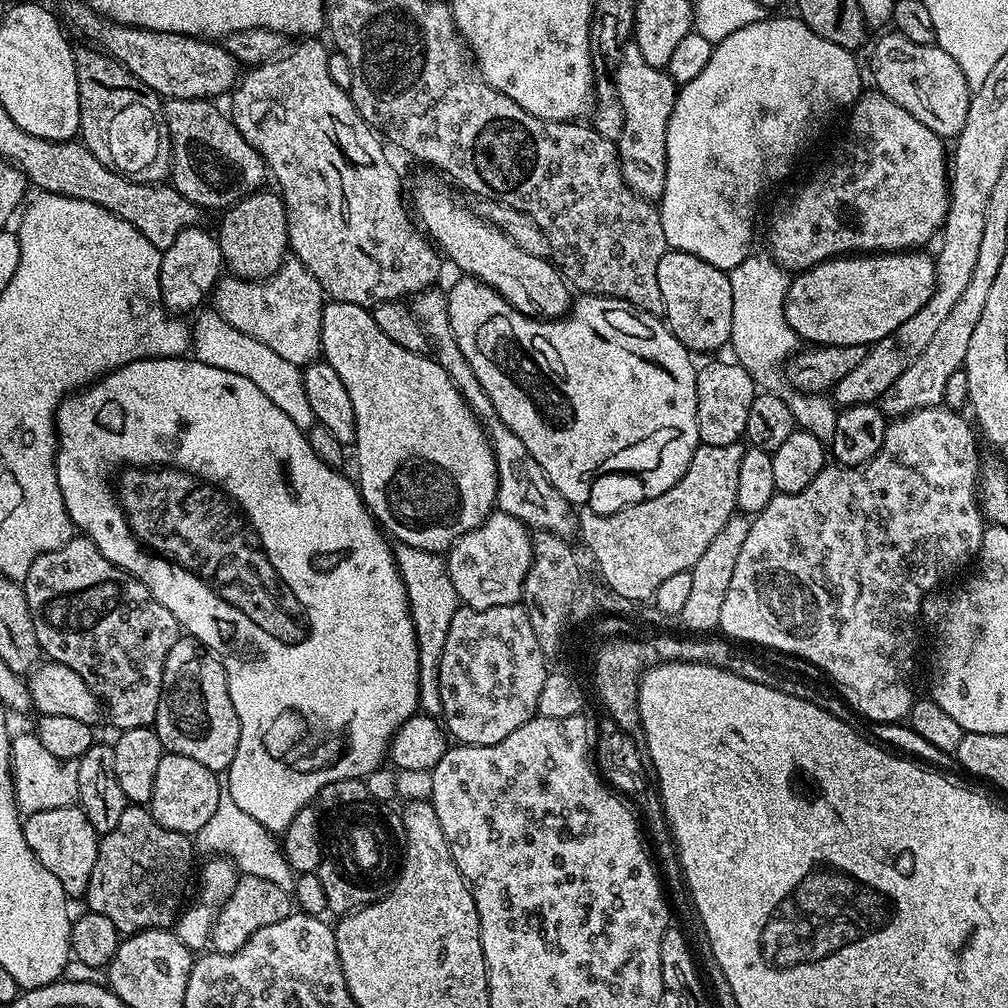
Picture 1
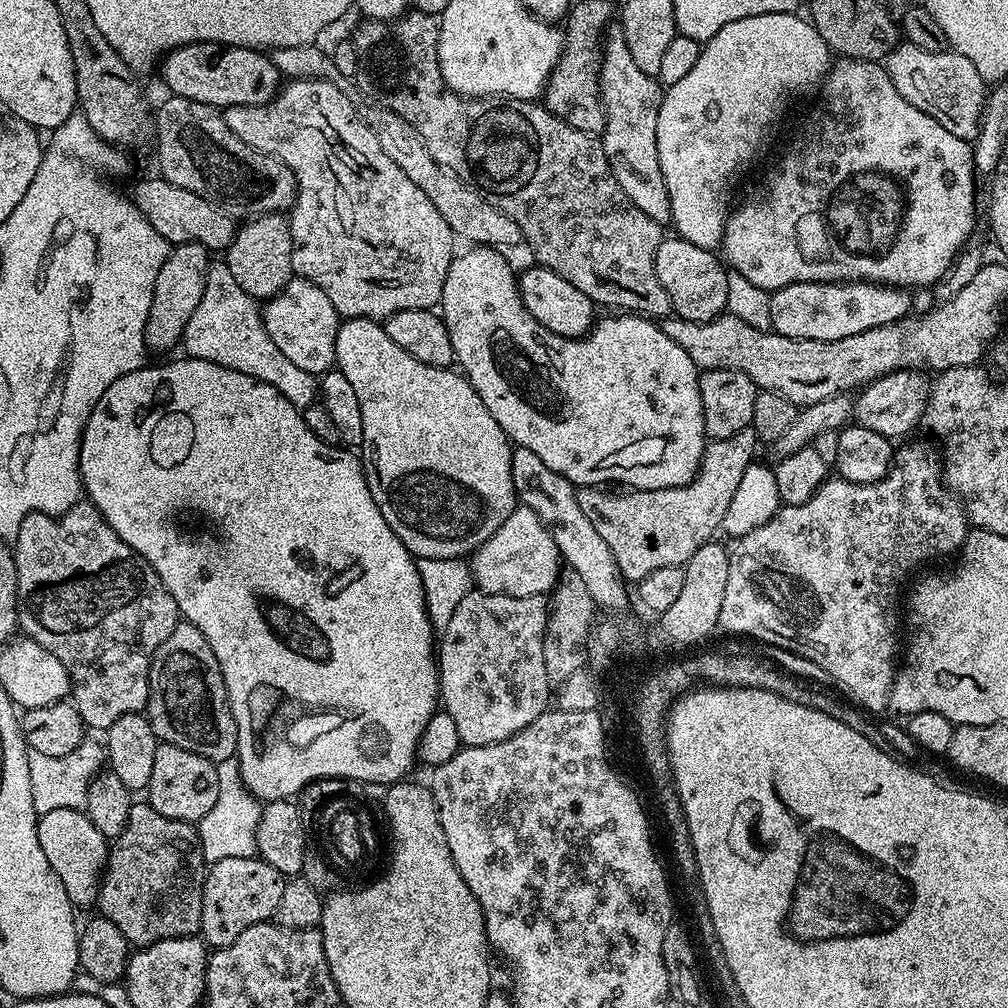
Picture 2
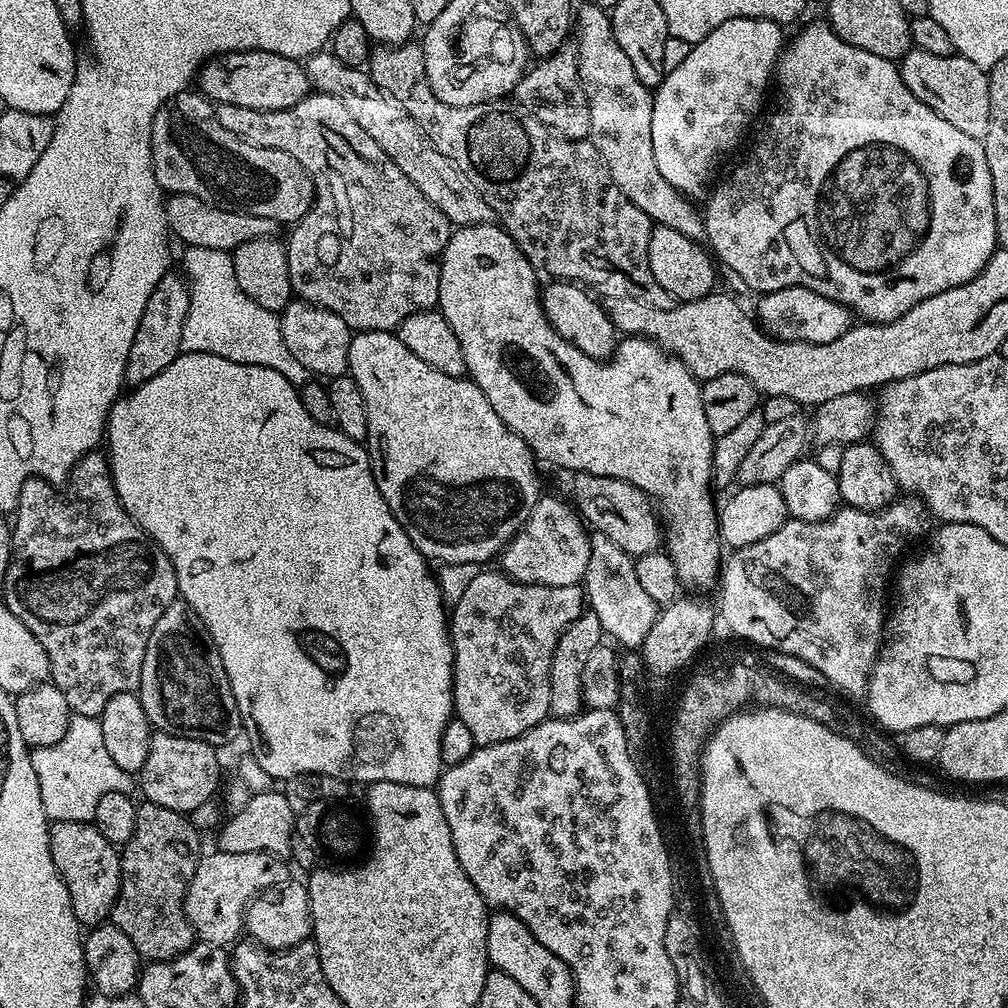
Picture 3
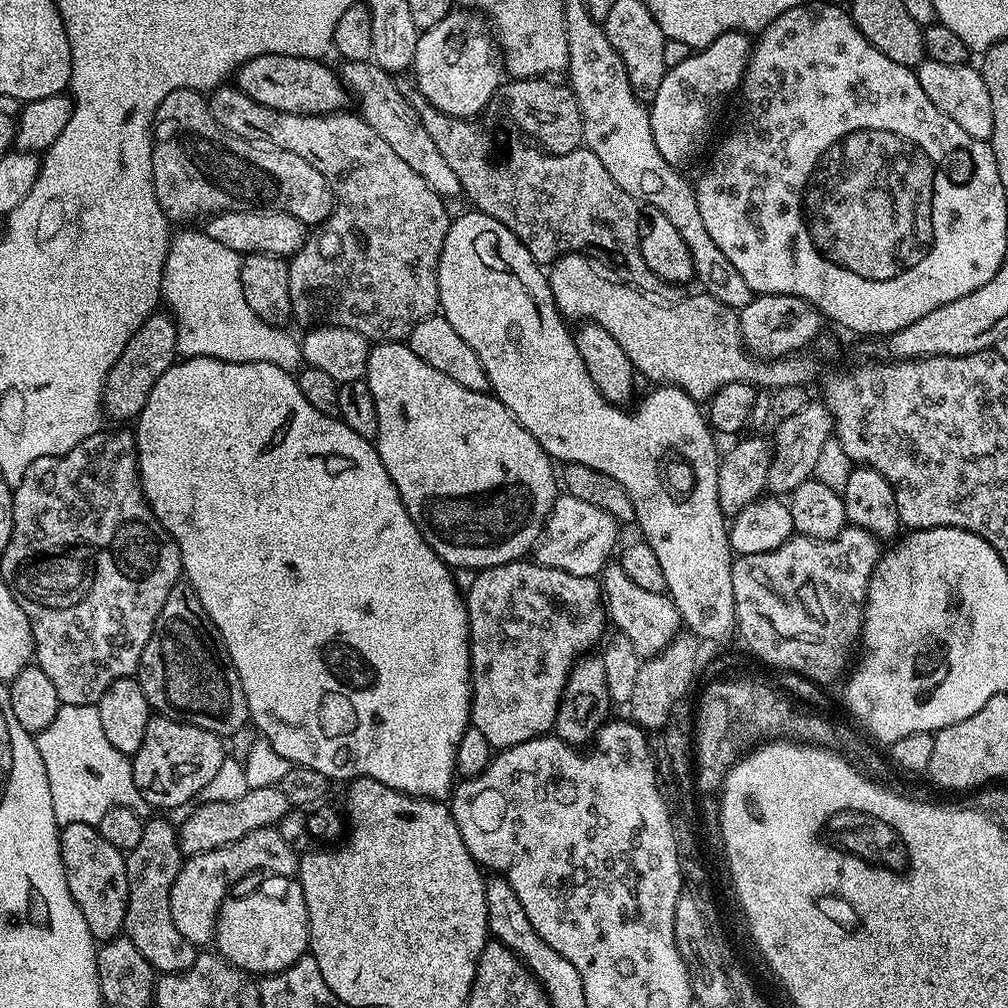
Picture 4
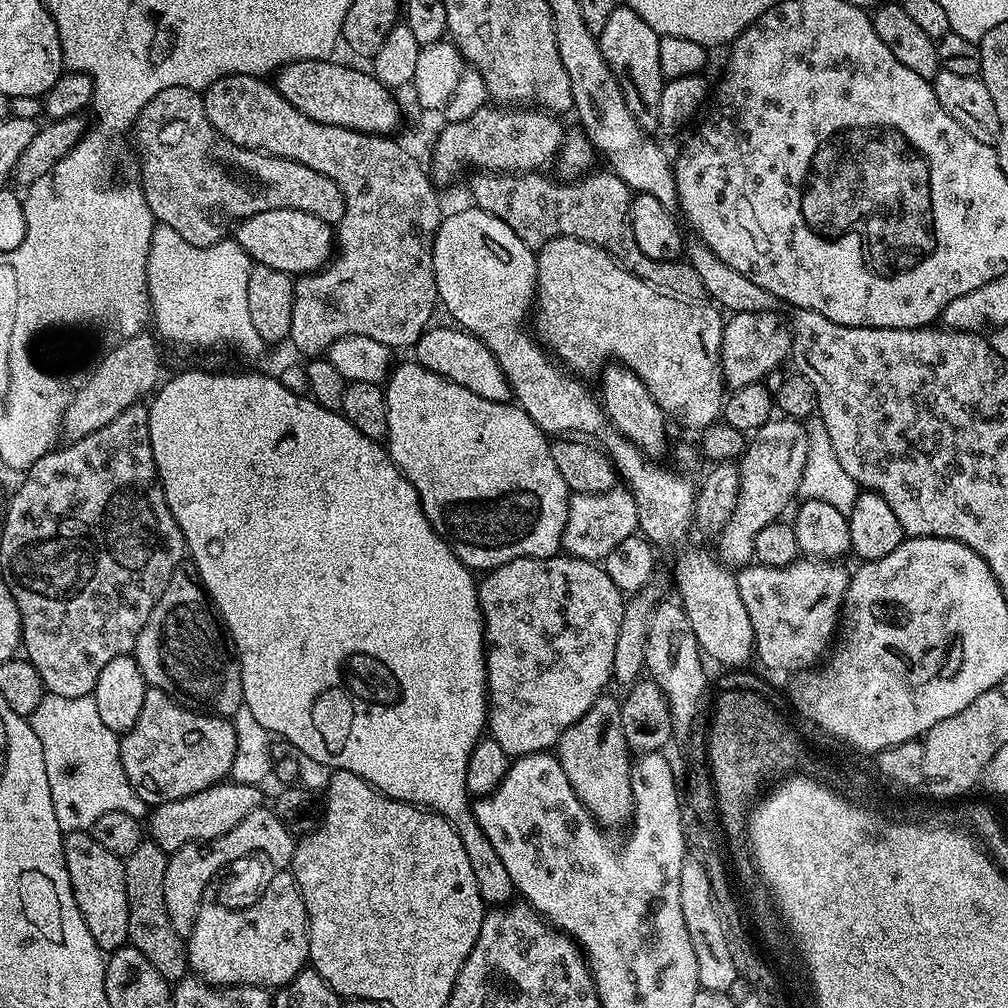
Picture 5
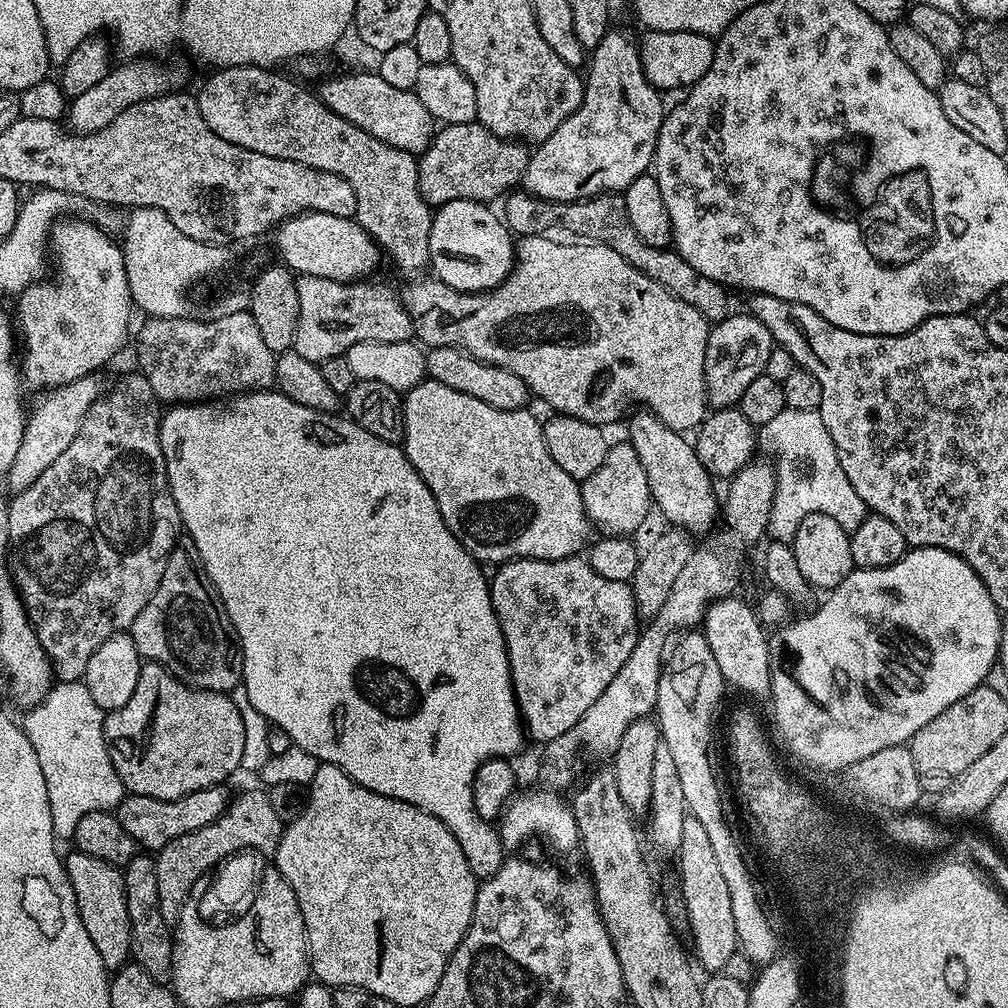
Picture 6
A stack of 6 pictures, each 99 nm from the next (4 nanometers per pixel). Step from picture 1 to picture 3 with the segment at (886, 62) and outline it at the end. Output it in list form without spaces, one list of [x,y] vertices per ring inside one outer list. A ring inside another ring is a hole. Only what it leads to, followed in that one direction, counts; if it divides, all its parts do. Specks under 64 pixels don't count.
[[[917,48],[907,52],[898,67],[902,82],[906,82],[914,98],[926,102],[934,114],[946,118],[962,134],[970,134],[970,138],[983,142],[990,130],[990,86],[985,69],[974,66],[965,56],[926,54],[926,50]]]

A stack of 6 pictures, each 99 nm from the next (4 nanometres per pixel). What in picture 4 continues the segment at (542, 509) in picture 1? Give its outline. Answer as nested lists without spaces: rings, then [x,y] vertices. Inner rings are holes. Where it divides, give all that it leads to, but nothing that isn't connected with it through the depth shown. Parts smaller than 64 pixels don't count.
[[[612,562],[602,573],[602,591],[607,619],[616,627],[621,636],[630,638],[630,646],[647,658],[658,655],[681,631],[682,621],[678,610],[664,592],[642,590],[626,575],[626,570],[618,562]]]

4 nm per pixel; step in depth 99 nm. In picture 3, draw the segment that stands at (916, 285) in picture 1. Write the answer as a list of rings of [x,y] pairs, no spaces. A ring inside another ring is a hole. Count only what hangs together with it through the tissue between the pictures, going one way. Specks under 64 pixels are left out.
[[[802,286],[766,292],[759,300],[760,305],[757,306],[756,312],[754,311],[755,319],[775,340],[825,344],[842,338],[842,334],[846,334],[846,330],[854,324],[853,313],[847,308],[830,298],[822,298],[822,294],[814,294],[814,290],[806,290]]]

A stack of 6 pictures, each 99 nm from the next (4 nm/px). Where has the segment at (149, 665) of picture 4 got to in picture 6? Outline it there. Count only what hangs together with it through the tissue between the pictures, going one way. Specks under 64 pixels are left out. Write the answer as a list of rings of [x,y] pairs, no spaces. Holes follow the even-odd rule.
[[[177,539],[166,562],[166,570],[162,570],[162,582],[158,582],[158,590],[154,590],[150,602],[142,606],[142,614],[134,618],[130,635],[141,658],[161,664],[172,677],[181,680],[190,688],[230,694],[242,682],[242,660],[238,655],[236,631],[230,622],[230,614],[226,614],[226,606],[214,582],[210,582],[210,574],[206,574],[206,566],[193,540]]]

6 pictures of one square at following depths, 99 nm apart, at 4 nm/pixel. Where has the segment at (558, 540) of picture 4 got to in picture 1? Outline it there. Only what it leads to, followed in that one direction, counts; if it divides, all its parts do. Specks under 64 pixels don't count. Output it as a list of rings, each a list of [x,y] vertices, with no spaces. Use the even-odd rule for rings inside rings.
[[[496,510],[474,530],[462,534],[453,542],[446,553],[446,563],[450,582],[458,594],[461,605],[473,608],[475,612],[486,610],[490,606],[515,604],[524,595],[524,579],[532,565],[532,536],[526,525],[510,514]]]

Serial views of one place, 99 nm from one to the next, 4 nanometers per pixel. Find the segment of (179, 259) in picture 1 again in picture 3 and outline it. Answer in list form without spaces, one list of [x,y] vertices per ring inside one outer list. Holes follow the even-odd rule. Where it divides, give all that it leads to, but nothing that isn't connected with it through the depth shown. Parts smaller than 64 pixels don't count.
[[[170,270],[154,286],[150,294],[150,302],[146,302],[146,310],[142,314],[142,322],[138,326],[138,334],[134,334],[134,342],[130,346],[128,365],[124,371],[124,379],[129,385],[135,386],[150,382],[154,374],[162,374],[170,362],[174,362],[181,355],[182,330],[190,310],[188,297],[188,282],[183,275]]]

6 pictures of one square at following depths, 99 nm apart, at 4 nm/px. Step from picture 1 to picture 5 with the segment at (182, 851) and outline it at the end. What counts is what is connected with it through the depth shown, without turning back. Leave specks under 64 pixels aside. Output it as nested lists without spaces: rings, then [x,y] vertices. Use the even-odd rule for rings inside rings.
[[[145,838],[124,860],[124,873],[126,874],[126,902],[128,903],[128,944],[142,950],[162,974],[170,982],[179,982],[189,975],[188,949],[185,937],[179,936],[170,926],[170,914],[166,914],[166,894],[164,893],[164,879],[169,853],[164,852],[150,838]]]

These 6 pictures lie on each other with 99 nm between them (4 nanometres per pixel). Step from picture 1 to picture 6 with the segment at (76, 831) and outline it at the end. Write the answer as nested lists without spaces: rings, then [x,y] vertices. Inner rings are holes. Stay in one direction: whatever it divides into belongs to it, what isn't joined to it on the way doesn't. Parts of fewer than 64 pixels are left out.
[[[75,850],[69,852],[69,856],[63,857],[64,869],[74,890],[78,914],[86,926],[86,934],[90,934],[90,942],[94,942],[102,962],[108,969],[123,968],[129,963],[132,950],[124,873],[114,865],[102,862],[102,858],[90,858],[90,854]]]

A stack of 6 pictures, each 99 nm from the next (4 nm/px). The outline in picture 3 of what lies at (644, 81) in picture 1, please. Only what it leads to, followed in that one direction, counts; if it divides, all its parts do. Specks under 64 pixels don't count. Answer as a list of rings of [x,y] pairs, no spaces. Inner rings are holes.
[[[591,2],[577,7],[574,12],[574,43],[578,58],[578,78],[582,82],[582,90],[586,94],[586,102],[590,106],[590,139],[604,159],[604,165],[610,170],[618,190],[648,215],[653,225],[670,226],[670,230],[678,230],[678,234],[686,234],[686,238],[700,242],[705,239],[704,218],[699,211],[692,209],[693,201],[680,195],[662,174],[658,174],[658,162],[654,162],[654,142],[650,138],[650,122],[652,121],[653,93],[645,84],[638,82],[638,74],[634,74],[634,66],[630,66],[630,58],[622,46],[618,46],[618,38],[614,38],[614,26],[609,9],[599,8]]]

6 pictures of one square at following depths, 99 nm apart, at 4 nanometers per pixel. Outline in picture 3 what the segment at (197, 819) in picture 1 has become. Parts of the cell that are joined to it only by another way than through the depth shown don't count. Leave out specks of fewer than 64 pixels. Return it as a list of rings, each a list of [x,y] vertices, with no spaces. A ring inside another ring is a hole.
[[[153,731],[146,762],[138,773],[138,788],[144,791],[143,799],[149,804],[166,806],[166,810],[185,814],[209,803],[216,792],[216,783],[220,780],[220,760],[216,752],[213,745],[186,738],[175,731]]]

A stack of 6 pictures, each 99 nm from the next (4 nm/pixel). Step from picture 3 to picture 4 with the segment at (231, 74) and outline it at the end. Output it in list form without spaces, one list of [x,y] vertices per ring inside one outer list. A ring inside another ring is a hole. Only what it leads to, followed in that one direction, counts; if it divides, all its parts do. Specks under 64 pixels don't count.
[[[262,54],[236,69],[234,84],[242,90],[242,94],[254,98],[254,102],[262,102],[262,106],[270,106],[270,110],[299,116],[326,116],[341,111],[344,103],[350,100],[350,93],[339,75],[333,69],[331,72],[324,63],[323,59],[294,58],[290,54]]]

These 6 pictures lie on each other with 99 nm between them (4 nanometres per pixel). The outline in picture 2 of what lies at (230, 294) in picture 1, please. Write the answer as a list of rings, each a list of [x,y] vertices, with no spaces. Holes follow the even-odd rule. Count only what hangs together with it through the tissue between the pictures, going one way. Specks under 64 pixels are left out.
[[[299,278],[289,280],[277,296],[273,296],[263,305],[262,315],[266,334],[270,334],[270,342],[274,342],[274,346],[278,346],[278,350],[282,350],[282,354],[286,354],[286,358],[290,358],[294,366],[298,366],[298,370],[306,370],[313,374],[333,371],[336,363],[336,335],[340,329],[342,317],[334,310],[334,302],[330,302],[330,298],[326,298],[326,294],[322,294],[322,290],[314,286],[314,282]]]

